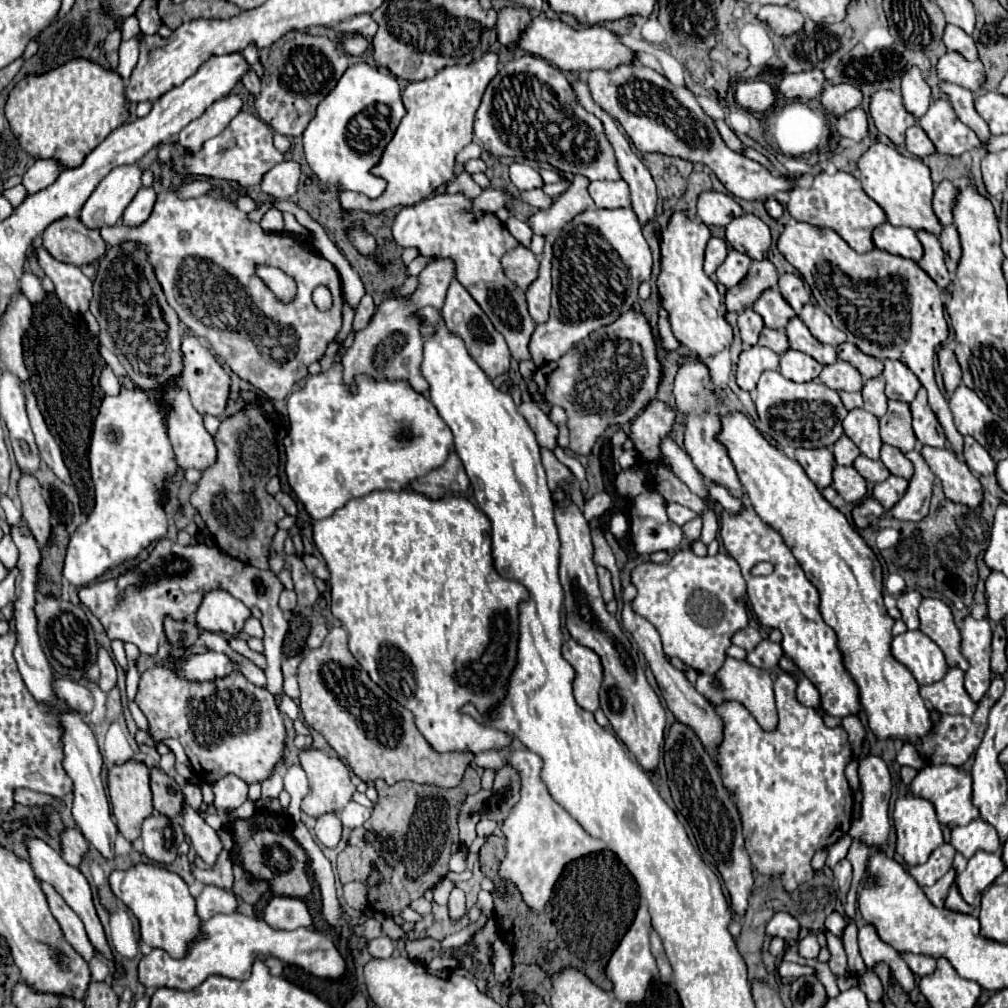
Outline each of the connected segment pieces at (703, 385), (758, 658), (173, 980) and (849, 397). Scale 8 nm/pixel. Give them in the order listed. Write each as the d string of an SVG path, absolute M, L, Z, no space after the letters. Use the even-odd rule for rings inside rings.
M682 357L680 359L680 371L678 371L676 383L674 383L674 397L676 397L678 411L682 411L686 415L684 449L692 457L696 469L704 475L704 479L726 487L732 497L742 499L744 491L742 491L738 475L734 471L734 465L732 465L724 445L716 439L716 435L720 431L720 419L718 419L720 403L718 403L718 397L710 391L710 371L708 371L708 367L704 363L700 363L698 359Z
M764 639L754 651L748 653L748 663L758 667L758 669L764 669L764 671L772 671L778 661L782 657L782 647L780 643L772 643L770 639Z
M228 913L202 921L200 939L194 939L182 959L170 957L164 949L152 949L138 963L138 979L144 987L172 987L172 989L194 989L210 975L222 975L230 979L248 979L254 959L278 957L284 963L302 967L304 971L322 979L340 979L346 971L346 963L334 947L332 939L320 931L300 927L296 931L276 931L266 921L246 917L242 913Z
M842 391L840 393L840 399L842 399L842 403L844 403L846 409L862 407L862 395L860 393L846 393L846 391Z

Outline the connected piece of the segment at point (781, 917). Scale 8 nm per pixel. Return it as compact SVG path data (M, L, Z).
M776 913L768 925L766 925L766 933L770 937L782 937L784 941L796 941L798 933L800 933L800 925L798 921L790 915L790 913Z

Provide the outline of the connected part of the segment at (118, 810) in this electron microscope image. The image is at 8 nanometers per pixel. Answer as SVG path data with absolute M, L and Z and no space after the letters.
M130 759L122 765L112 765L108 769L108 795L112 803L112 815L116 819L118 831L128 839L136 841L140 837L140 827L142 821L152 815L152 793L150 793L150 769L136 759Z

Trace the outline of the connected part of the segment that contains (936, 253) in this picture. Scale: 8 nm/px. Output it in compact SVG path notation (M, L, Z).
M924 229L916 231L916 235L924 247L924 257L922 257L922 261L918 261L918 265L936 281L936 285L940 289L948 289L952 283L952 277L944 265L944 251L940 247L938 237Z

